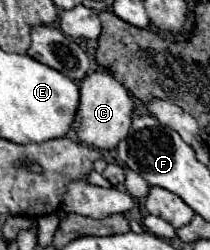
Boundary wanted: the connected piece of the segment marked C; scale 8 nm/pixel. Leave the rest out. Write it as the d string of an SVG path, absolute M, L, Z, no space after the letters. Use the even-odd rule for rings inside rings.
M111 68L95 70L81 80L81 104L75 118L75 130L83 144L99 150L111 150L123 140L131 128L135 102L131 92L113 76Z

